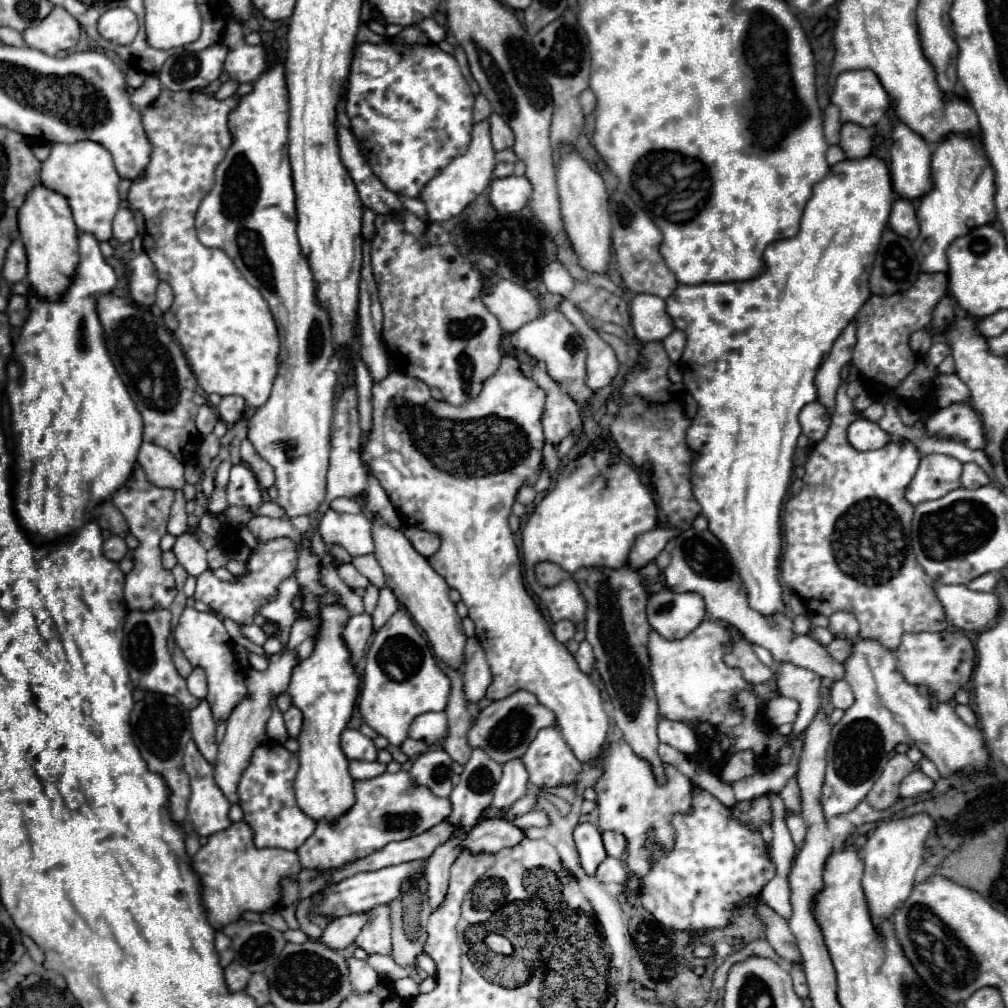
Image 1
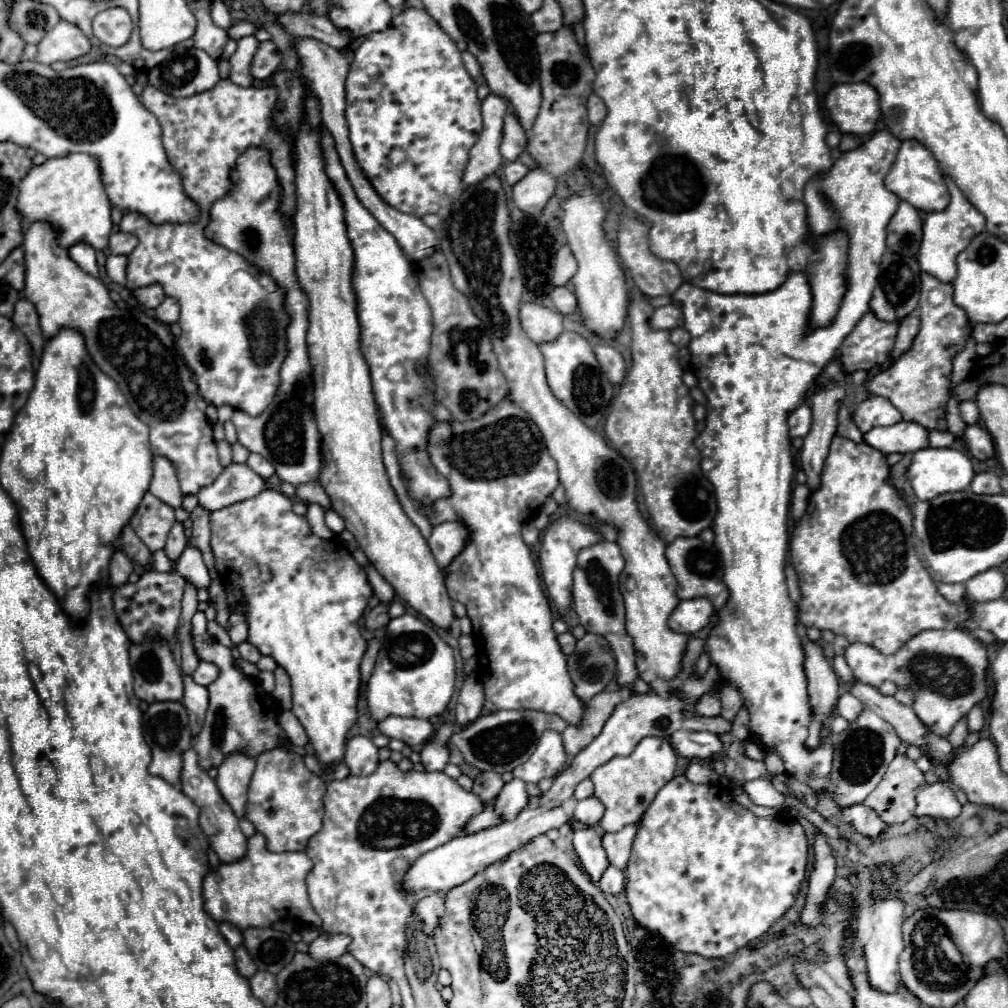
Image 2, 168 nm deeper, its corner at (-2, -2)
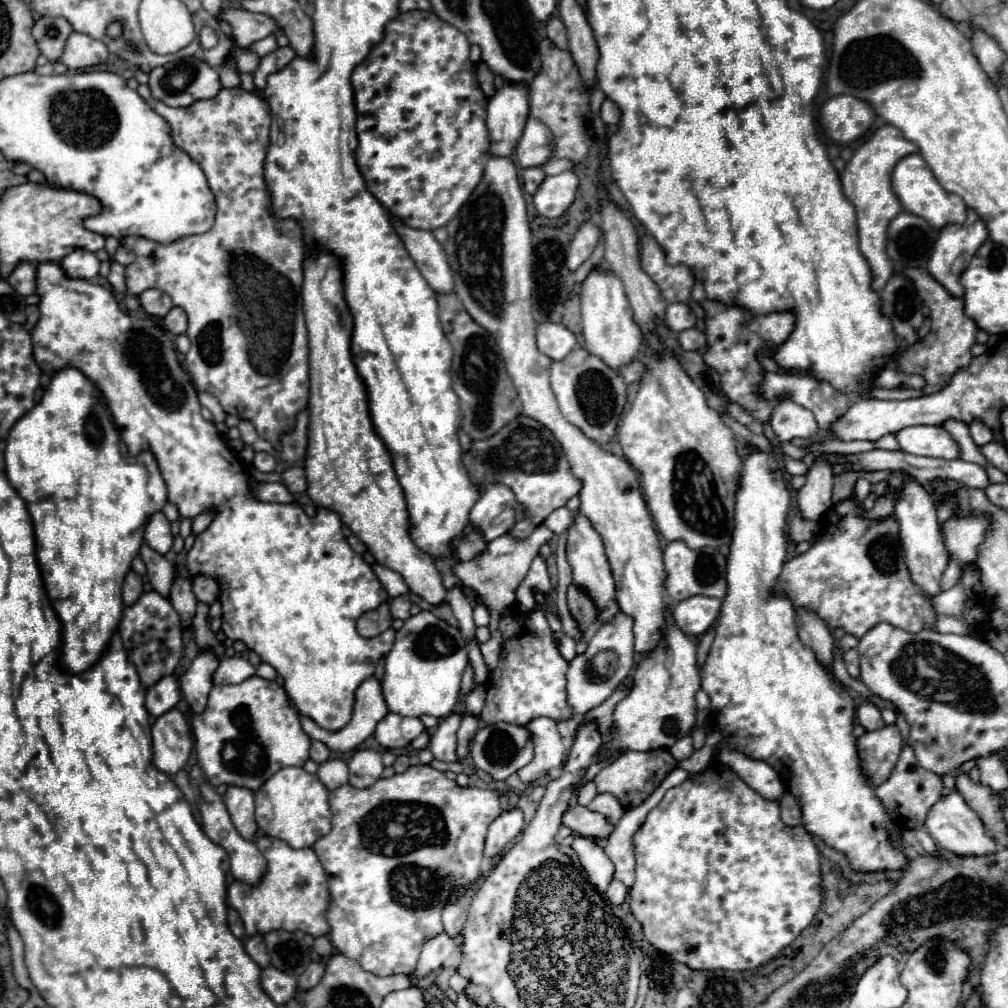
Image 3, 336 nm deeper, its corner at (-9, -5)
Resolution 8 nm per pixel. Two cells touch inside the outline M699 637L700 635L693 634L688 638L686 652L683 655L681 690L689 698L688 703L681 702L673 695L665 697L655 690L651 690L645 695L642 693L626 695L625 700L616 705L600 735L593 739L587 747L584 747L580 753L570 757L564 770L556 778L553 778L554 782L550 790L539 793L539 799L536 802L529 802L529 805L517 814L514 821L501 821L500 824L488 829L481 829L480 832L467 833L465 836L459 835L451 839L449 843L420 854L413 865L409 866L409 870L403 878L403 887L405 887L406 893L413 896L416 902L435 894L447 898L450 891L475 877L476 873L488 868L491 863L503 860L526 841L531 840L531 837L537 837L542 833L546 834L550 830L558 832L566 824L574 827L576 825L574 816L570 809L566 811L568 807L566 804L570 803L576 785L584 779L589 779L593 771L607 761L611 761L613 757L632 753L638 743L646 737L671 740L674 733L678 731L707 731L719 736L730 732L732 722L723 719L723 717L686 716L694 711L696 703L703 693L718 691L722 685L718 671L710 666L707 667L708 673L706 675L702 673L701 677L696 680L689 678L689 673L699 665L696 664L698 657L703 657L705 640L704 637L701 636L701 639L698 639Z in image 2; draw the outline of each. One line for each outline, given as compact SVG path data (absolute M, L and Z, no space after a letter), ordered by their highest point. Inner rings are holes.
M691 635L688 638L686 652L683 655L683 678L681 678L681 690L689 698L688 703L683 703L676 696L670 695L665 697L655 690L645 695L635 693L626 695L625 700L618 703L612 715L607 719L602 731L598 737L592 740L592 743L584 747L580 753L570 757L564 770L553 778L553 785L550 790L545 793L539 793L539 799L536 802L529 802L528 807L554 807L560 804L568 804L571 801L574 789L580 781L589 779L593 771L600 765L604 765L607 761L611 761L616 756L626 756L632 753L638 743L646 737L658 737L660 739L671 740L674 733L678 731L707 731L723 735L730 732L732 722L723 719L723 717L687 717L689 713L694 711L696 703L700 696L706 692L718 691L721 687L721 677L714 667L708 666L708 673L702 673L699 679L693 680L689 678L689 673L699 664L696 664L698 657L703 657L704 637L698 639L700 635Z
M566 804L548 808L527 806L517 814L514 821L501 821L500 824L488 829L481 829L480 832L467 833L465 836L459 835L451 839L449 843L420 854L413 865L409 866L409 870L403 878L403 887L405 887L406 893L413 896L416 902L435 894L447 898L450 891L475 877L476 873L488 868L491 863L503 860L526 841L531 840L531 837L537 837L542 833L546 834L550 830L558 832L566 824L574 827L576 825L574 816L570 809L566 811L567 807Z

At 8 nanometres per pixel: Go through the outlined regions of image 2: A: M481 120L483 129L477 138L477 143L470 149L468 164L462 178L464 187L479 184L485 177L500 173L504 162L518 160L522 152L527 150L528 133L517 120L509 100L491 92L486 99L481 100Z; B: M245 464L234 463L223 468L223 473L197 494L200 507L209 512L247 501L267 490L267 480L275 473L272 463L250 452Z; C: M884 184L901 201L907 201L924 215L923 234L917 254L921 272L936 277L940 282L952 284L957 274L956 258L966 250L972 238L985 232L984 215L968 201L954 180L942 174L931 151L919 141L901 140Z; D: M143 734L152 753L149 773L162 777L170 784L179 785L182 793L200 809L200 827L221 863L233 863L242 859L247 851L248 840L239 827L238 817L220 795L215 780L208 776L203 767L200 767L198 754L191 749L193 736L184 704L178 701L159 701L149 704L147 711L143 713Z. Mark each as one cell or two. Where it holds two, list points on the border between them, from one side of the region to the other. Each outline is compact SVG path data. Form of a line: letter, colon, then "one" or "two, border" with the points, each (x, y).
A: two, border (511, 111), (504, 116), (499, 147), (500, 155), (504, 161)
B: two, border (245, 464), (256, 473), (266, 480)
C: two, border (944, 175), (943, 179), (948, 191), (948, 203), (942, 209), (927, 212), (924, 215)
D: two, border (190, 748), (181, 755), (182, 766), (179, 773), (179, 784)

